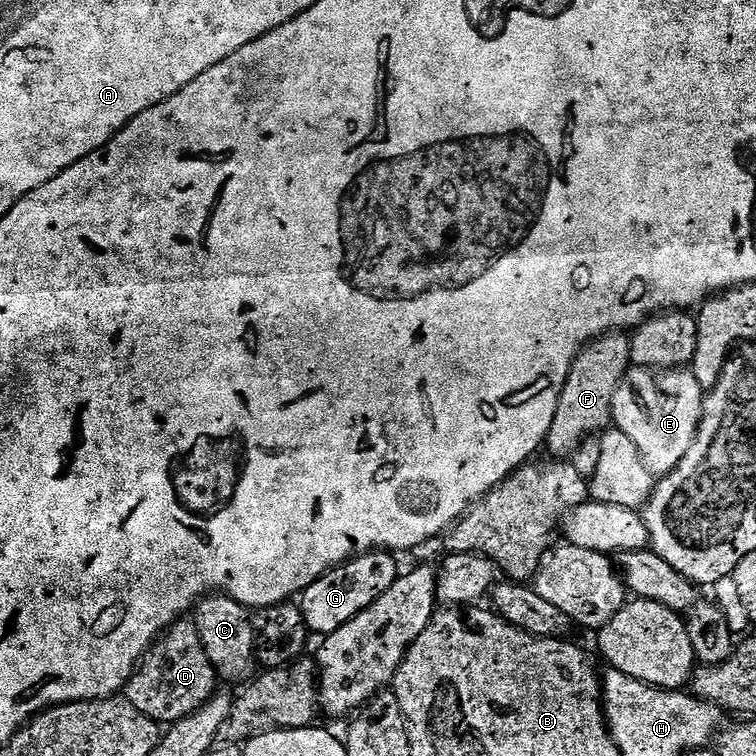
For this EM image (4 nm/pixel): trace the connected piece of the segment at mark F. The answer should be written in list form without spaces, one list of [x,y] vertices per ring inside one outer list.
[[[624,334],[599,336],[576,355],[566,386],[562,386],[562,394],[558,398],[558,410],[554,410],[554,422],[548,431],[546,452],[552,455],[549,457],[571,458],[584,439],[595,437],[609,427],[614,390],[631,367],[630,339]]]

